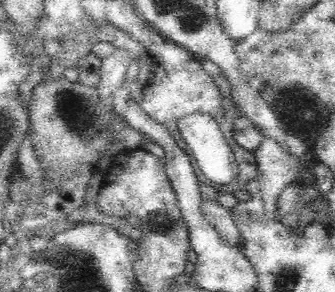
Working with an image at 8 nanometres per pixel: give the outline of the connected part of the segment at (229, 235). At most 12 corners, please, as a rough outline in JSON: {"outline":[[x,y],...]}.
{"outline":[[203,200],[205,219],[241,251],[244,237],[229,209]]}

